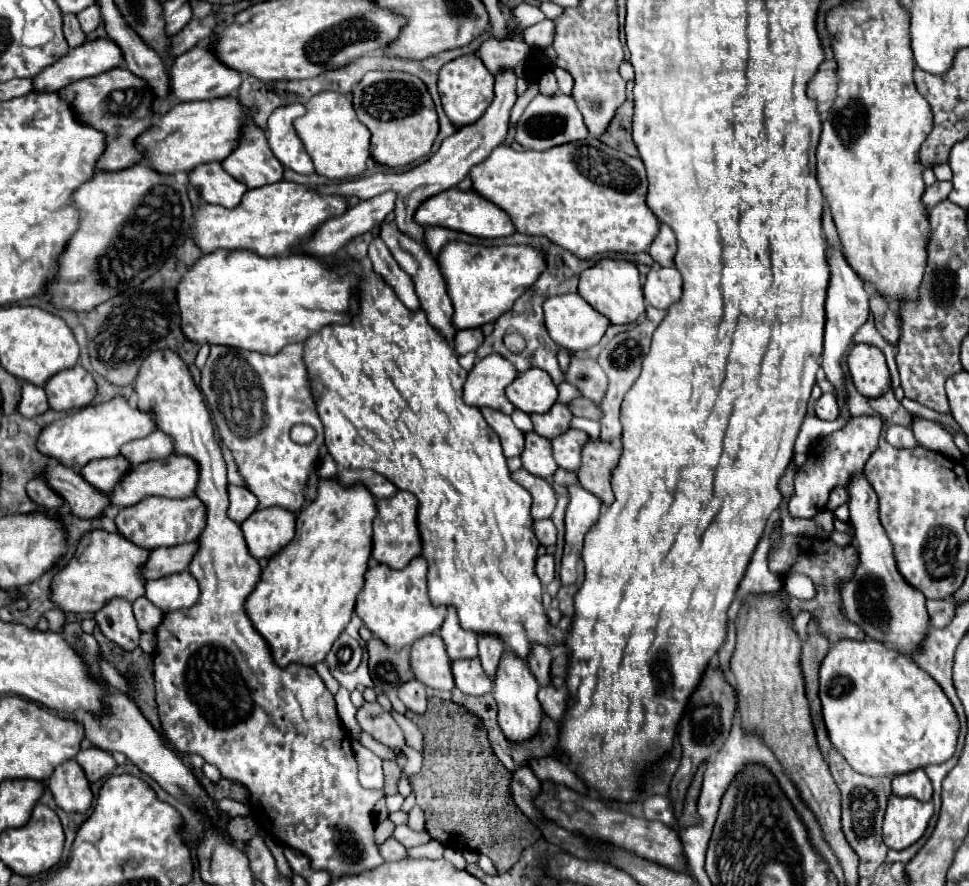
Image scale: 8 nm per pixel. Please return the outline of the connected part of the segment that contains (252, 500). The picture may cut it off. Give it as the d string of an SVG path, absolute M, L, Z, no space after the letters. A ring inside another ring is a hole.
M228 486L228 498L230 498L228 516L236 524L242 524L258 506L256 496L248 488L242 488L242 486Z

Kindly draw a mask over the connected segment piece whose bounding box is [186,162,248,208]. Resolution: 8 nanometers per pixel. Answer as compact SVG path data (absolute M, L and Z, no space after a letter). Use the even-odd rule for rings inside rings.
M218 162L200 164L200 168L194 168L186 176L188 176L188 184L198 188L200 198L204 202L220 204L224 208L238 206L244 192L248 190L244 184L228 176Z

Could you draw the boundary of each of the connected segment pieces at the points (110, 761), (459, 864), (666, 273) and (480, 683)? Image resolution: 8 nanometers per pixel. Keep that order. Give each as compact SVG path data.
M100 748L80 750L76 760L84 768L90 782L98 782L98 780L106 778L116 768L116 760L112 758L112 754L100 750Z
M446 848L446 850L444 850L444 860L448 860L456 870L464 870L464 868L466 868L466 862L464 862L464 858L462 858L462 852L458 852L458 850Z
M652 268L644 284L644 298L660 310L668 310L682 296L682 276L676 268Z
M478 658L452 662L452 672L454 672L456 686L464 694L482 696L482 694L492 692L492 678L482 670Z

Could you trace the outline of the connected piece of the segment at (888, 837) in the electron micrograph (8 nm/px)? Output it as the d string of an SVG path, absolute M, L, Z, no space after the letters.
M892 794L886 808L882 838L888 848L904 850L914 844L926 830L932 818L932 804L920 802L912 796Z

